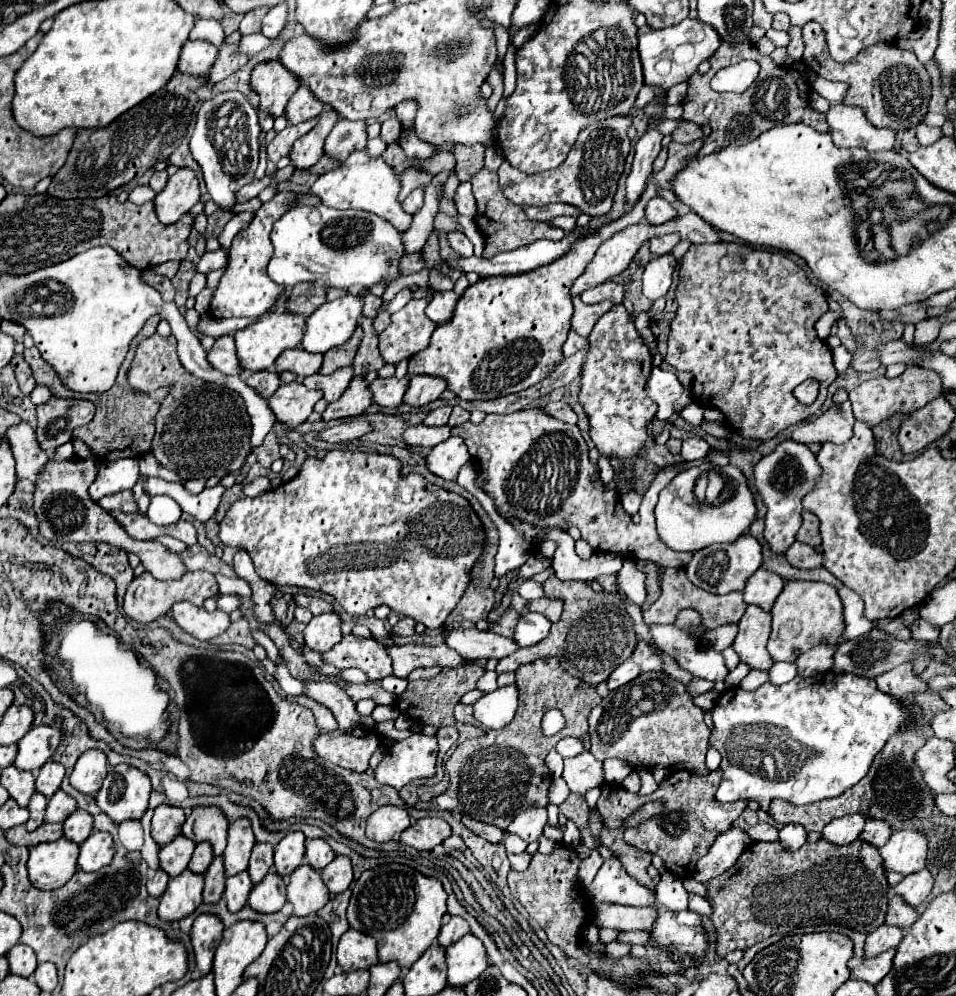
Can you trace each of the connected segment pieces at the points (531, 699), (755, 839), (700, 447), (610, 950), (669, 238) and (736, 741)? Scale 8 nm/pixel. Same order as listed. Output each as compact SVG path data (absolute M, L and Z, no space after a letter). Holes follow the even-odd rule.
M541 657L521 665L515 671L515 679L515 685L519 689L519 709L513 721L503 729L487 729L483 737L469 739L457 745L457 749L445 763L451 785L443 795L433 799L431 805L425 805L417 799L415 783L409 783L405 789L401 789L399 795L409 807L457 811L471 819L505 829L523 809L549 805L547 793L553 779L545 765L545 757L561 737L577 735L581 739L581 735L587 733L589 711L601 703L601 697L597 695L595 687L567 675L567 671L563 671L553 657ZM523 677L527 677L525 689ZM549 709L559 709L565 717L565 727L553 737L545 737L541 731L541 719Z
M757 823L755 827L747 829L747 835L751 839L751 843L759 843L759 841L775 841L777 839L777 829L771 827L769 823Z
M689 437L683 441L683 447L681 447L681 459L683 461L697 461L697 459L703 459L709 451L709 443L701 437Z
M613 941L613 943L607 945L607 955L615 957L615 959L625 957L629 951L631 951L631 945L625 945L625 943L619 943L619 941Z
M671 233L671 235L663 235L663 237L653 237L649 243L651 243L651 253L653 257L659 257L659 255L667 255L671 253L671 249L681 241L681 237L677 233Z
M827 671L817 677L795 677L783 685L765 683L757 691L729 689L713 707L713 729L709 737L709 747L721 753L719 767L723 771L723 783L717 789L717 801L753 799L769 811L769 803L775 797L793 805L839 797L867 775L873 757L883 749L887 739L897 733L905 719L905 711L891 695L883 695L877 689L875 679L849 673Z

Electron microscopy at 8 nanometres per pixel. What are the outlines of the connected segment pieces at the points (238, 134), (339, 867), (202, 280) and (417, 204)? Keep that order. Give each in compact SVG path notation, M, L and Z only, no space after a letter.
M223 91L199 103L195 129L189 145L193 159L203 171L203 181L211 199L223 209L233 207L237 189L253 181L259 163L257 109L239 91Z
M335 857L321 871L321 879L327 885L327 889L331 891L331 895L339 895L339 893L347 891L353 881L353 869L351 869L349 857Z
M197 273L192 278L189 287L189 297L195 298L205 287L207 280L207 275L202 273Z
M417 187L415 191L409 193L409 197L403 201L403 209L409 215L415 215L423 207L423 187Z

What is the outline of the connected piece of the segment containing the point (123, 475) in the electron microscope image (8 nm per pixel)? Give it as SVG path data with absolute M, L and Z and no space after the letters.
M117 459L114 462L103 462L99 467L99 475L89 487L89 497L93 501L99 501L105 495L133 489L133 485L139 481L139 463L137 459Z

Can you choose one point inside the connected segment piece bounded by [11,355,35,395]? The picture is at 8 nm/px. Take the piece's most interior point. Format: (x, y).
(24, 376)

